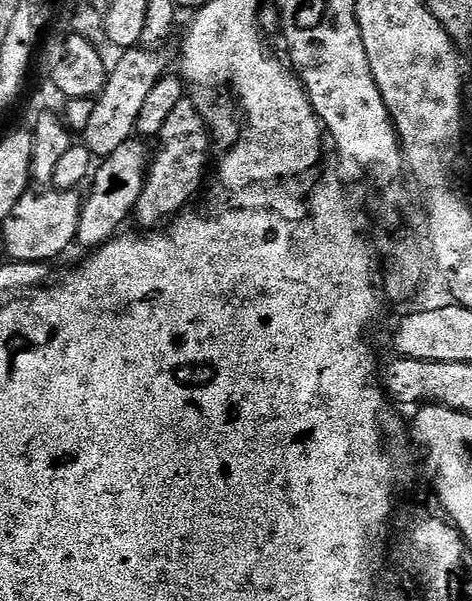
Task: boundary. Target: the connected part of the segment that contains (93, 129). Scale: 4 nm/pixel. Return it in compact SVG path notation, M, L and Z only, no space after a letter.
M126 49L109 68L104 89L94 99L92 118L84 133L84 145L91 156L105 157L116 153L120 145L135 138L137 117L152 87L167 74L166 59L154 49Z

